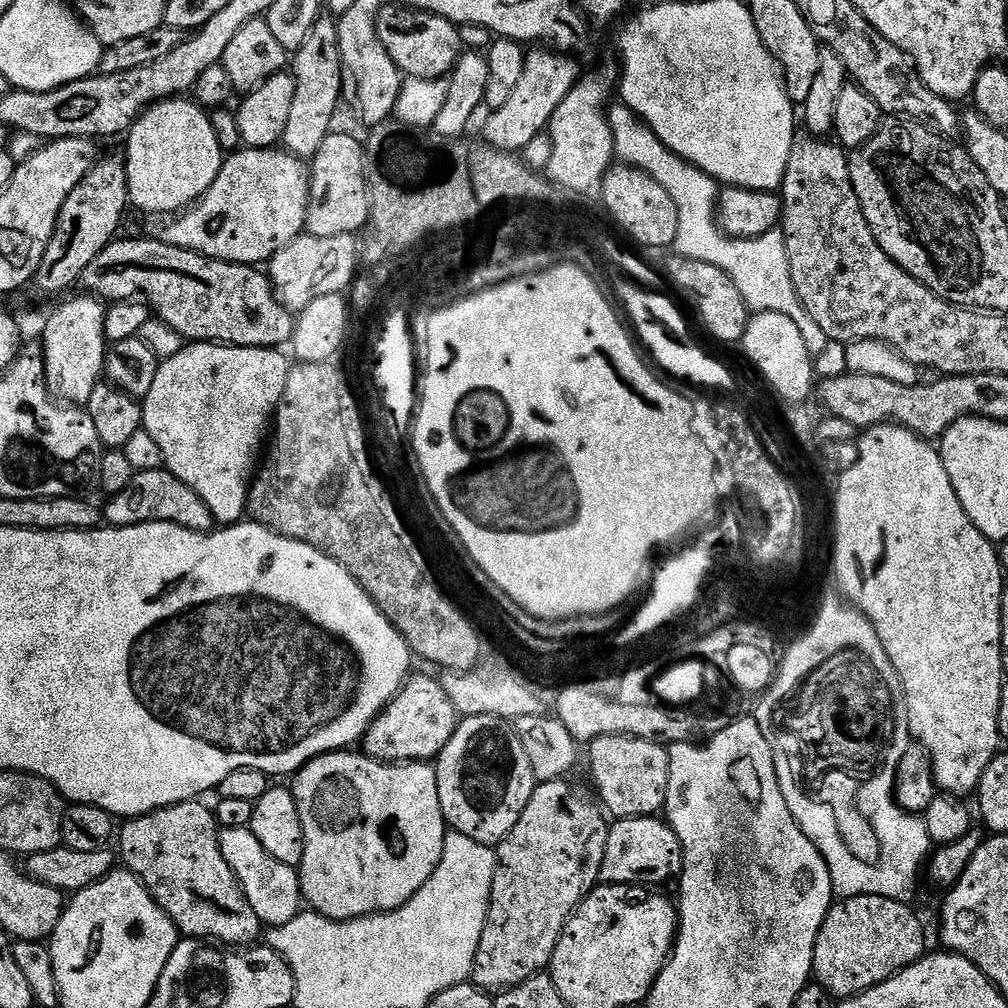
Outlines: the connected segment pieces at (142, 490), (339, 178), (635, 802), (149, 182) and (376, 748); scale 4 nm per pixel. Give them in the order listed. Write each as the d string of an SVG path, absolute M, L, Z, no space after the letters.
M164 468L138 472L122 494L111 497L107 502L108 505L103 505L102 516L114 528L150 522L170 522L191 532L209 533L214 528L210 506L206 506L206 502L202 502L202 498L198 498L198 494L194 494L186 482L174 478L174 474Z
M333 130L318 146L318 154L310 161L312 197L308 200L306 232L318 238L334 238L338 234L356 234L368 223L370 194L368 171L364 165L364 144L348 132Z
M603 736L587 745L586 752L588 768L592 771L592 780L600 795L599 803L609 817L629 820L664 812L670 782L670 762L665 745L637 736Z
M188 98L161 100L159 104L153 104L128 129L126 139L128 139L128 152L126 151L128 198L131 207L141 208L144 212L153 212L156 216L179 214L195 204L206 194L206 190L210 190L214 178L218 178L218 170L226 159L225 153L221 152L218 146L218 138L214 138L211 115Z
M413 675L406 680L399 695L369 729L362 748L373 760L385 764L432 762L456 733L458 713L435 676Z

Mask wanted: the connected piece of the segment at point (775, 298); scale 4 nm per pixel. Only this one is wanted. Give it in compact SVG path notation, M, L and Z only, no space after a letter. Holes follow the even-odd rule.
M616 102L607 109L608 125L612 131L612 141L616 147L615 159L621 164L642 170L674 198L678 206L678 238L674 248L677 253L698 262L710 262L718 266L738 286L742 298L753 313L780 313L788 316L799 330L809 353L815 356L813 371L825 380L845 375L849 368L858 374L872 374L874 378L888 378L902 386L917 383L918 369L909 360L904 360L881 340L857 340L854 344L844 345L837 340L829 340L819 329L818 324L808 316L801 300L794 290L790 277L790 262L786 258L783 231L767 232L756 240L733 240L724 235L716 222L716 202L718 184L700 168L694 167L680 156L674 155L668 147L650 130L647 124L622 102ZM848 360L852 365L848 365Z

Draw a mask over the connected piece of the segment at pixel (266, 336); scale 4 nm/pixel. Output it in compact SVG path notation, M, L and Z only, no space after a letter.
M159 238L113 240L106 250L102 250L102 254L98 254L98 258L94 258L94 262L90 262L90 266L86 266L80 275L80 284L85 293L104 302L139 298L148 305L155 319L178 330L178 334L188 342L231 344L233 348L280 348L292 339L293 313L280 303L271 279L259 267L212 260L197 252L165 244Z

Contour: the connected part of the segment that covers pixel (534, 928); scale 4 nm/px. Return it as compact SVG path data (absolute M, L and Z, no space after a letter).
M567 779L537 783L514 830L506 834L503 842L495 845L496 869L492 897L486 926L482 930L482 942L478 942L476 964L470 977L471 983L489 994L506 992L532 976L543 973L552 963L558 938L568 925L569 918L588 897L588 893L601 883L600 871L602 858L606 854L610 824L605 813L595 803L592 805L586 797L579 796L568 783Z

